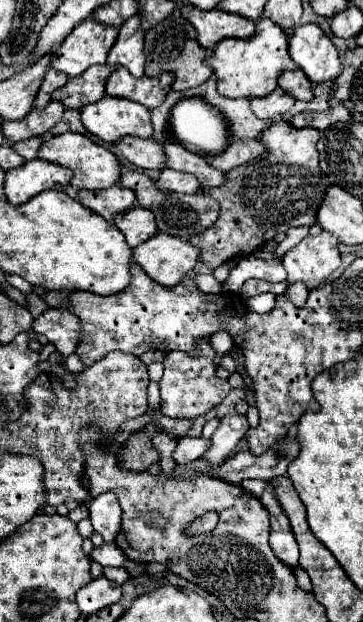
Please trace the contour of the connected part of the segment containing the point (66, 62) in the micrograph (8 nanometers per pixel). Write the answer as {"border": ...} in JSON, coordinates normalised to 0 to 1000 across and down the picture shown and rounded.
{"border":[[[240,31],[196,50],[196,56],[140,85],[140,108],[190,124],[223,121],[240,108],[284,101],[322,63],[322,47],[306,40]]]}

